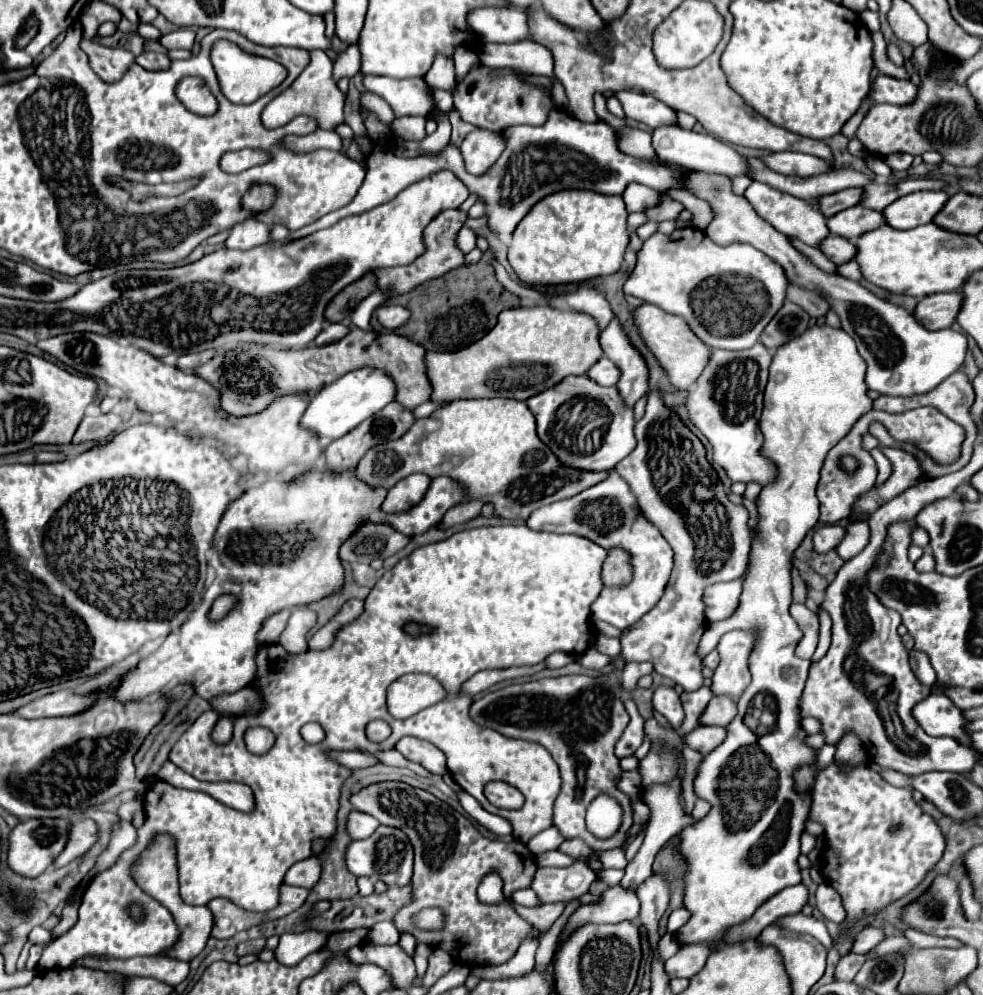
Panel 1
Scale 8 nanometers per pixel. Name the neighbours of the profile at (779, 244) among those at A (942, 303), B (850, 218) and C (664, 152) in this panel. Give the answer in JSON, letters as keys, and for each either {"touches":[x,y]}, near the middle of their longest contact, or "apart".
{"A":{"touches":[927,327]},"B":"apart","C":{"touches":[708,171]}}

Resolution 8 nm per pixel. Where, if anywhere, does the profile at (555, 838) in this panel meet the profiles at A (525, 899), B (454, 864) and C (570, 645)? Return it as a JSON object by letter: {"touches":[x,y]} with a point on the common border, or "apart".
{"A":"apart","B":{"touches":[529,850]},"C":{"touches":[538,833]}}

